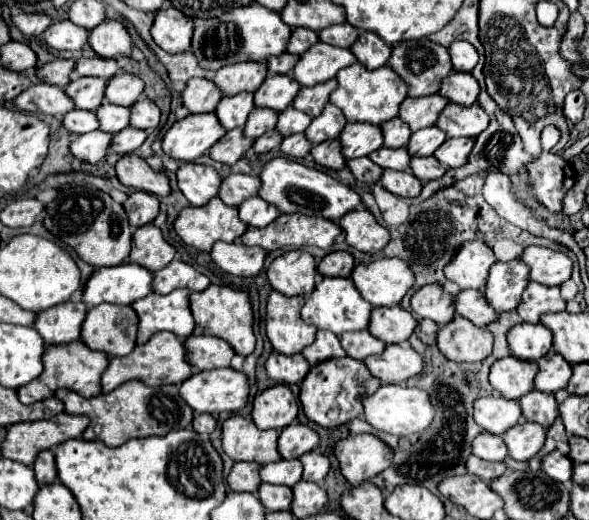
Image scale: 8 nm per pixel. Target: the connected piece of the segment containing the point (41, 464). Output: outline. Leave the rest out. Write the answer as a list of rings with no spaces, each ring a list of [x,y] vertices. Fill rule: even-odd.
[[[44,451],[36,457],[34,461],[34,473],[36,473],[36,481],[38,485],[46,485],[46,483],[54,483],[58,481],[58,471],[56,471],[56,461],[54,461],[54,453],[52,451]]]

